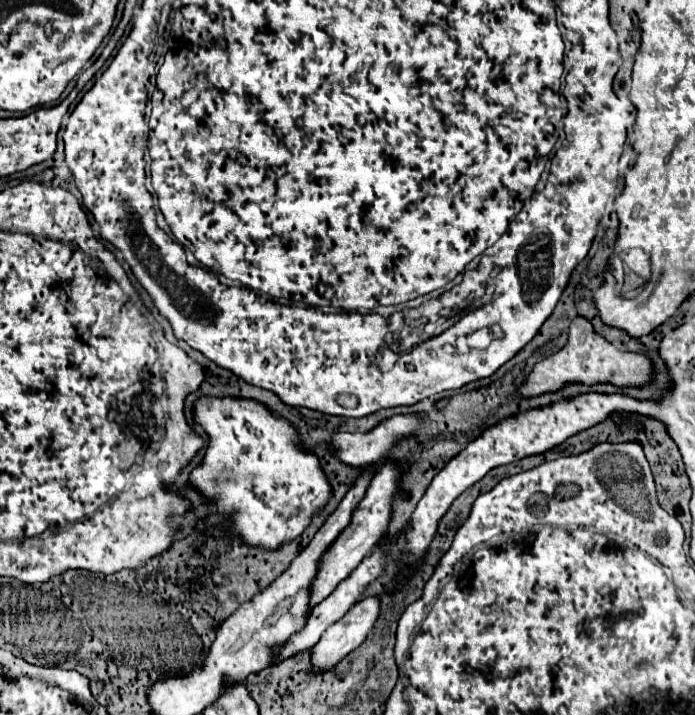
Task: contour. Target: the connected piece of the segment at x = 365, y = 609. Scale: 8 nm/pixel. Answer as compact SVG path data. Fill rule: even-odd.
M368 596L354 604L350 612L332 624L312 648L312 664L316 670L326 672L334 668L348 652L358 648L364 638L372 632L380 616L380 596Z

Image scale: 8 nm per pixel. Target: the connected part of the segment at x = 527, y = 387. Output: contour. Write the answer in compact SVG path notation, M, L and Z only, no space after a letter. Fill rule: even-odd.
M576 316L570 326L568 344L560 352L540 360L534 366L534 370L522 384L520 394L536 396L542 392L552 392L552 390L558 390L560 386L564 386L566 382L584 382L584 384L614 382L616 386L630 386L630 384L644 384L648 380L648 376L650 376L650 360L648 358L614 348L612 344L608 344L602 336L598 336L594 332L590 320L586 320L584 316Z

